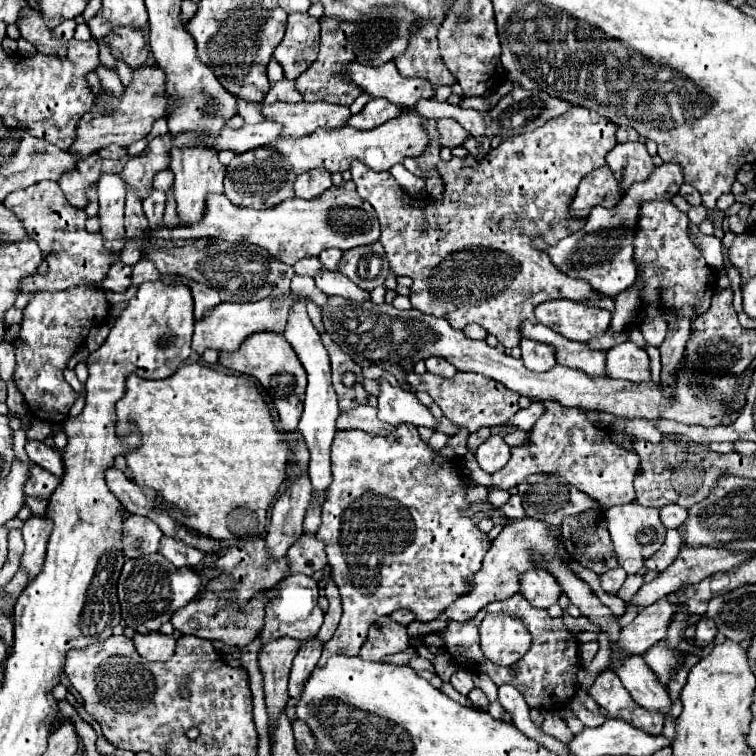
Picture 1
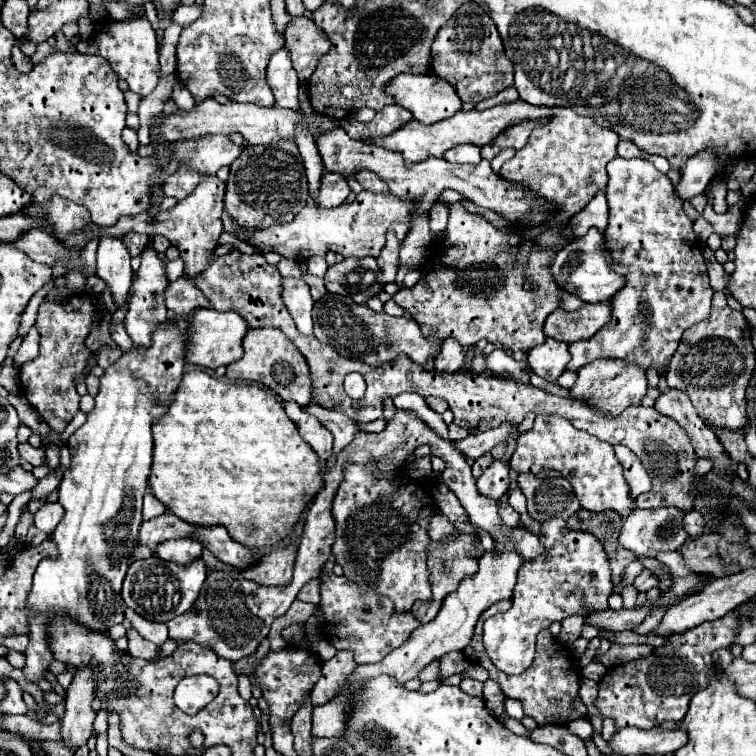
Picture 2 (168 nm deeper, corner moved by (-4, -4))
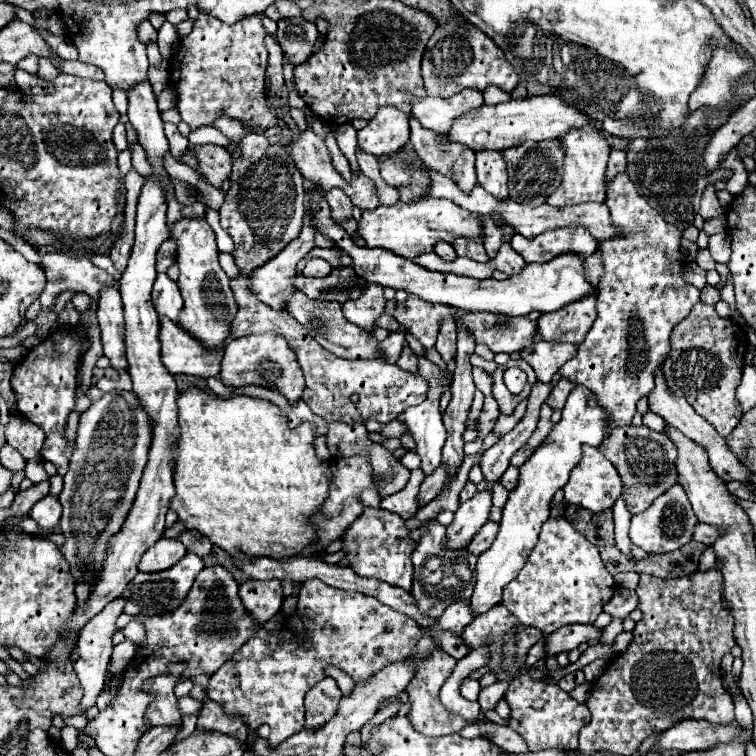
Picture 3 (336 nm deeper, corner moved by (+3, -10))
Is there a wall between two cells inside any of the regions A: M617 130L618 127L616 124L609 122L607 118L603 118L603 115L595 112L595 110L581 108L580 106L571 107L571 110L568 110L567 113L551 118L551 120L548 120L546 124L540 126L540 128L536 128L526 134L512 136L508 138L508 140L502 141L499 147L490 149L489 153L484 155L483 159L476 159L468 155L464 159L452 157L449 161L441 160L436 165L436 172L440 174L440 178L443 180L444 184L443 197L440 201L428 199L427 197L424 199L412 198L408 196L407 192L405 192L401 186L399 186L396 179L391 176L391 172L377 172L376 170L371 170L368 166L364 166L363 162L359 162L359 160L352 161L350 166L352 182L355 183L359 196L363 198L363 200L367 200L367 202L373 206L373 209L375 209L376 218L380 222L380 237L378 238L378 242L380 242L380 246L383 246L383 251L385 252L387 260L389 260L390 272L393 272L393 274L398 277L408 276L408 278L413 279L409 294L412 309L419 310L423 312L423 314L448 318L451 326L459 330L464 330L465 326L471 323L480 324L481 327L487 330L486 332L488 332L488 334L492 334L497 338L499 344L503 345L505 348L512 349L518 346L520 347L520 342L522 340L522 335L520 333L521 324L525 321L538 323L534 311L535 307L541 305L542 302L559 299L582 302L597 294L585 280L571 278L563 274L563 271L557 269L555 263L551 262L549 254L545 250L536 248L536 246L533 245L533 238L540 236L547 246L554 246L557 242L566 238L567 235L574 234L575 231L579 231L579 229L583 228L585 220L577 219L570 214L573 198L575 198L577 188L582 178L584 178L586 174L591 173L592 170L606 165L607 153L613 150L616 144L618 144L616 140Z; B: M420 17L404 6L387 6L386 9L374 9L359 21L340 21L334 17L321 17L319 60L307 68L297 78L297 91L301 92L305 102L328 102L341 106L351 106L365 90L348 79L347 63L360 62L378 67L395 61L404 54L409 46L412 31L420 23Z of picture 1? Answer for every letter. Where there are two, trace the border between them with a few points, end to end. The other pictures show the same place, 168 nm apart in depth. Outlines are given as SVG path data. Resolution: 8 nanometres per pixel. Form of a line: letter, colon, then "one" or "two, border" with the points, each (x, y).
A: one
B: one

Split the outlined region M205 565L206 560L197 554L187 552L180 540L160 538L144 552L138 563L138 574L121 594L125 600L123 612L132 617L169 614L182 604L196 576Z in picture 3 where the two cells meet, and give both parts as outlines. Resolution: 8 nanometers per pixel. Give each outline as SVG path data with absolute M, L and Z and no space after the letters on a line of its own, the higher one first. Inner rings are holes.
M162 537L144 552L138 563L138 570L144 573L168 570L186 553L187 548L180 540Z
M187 552L177 564L168 568L168 570L144 573L138 571L132 582L124 590L122 597L125 600L123 612L132 617L145 616L152 617L161 614L169 614L178 608L188 591L192 588L196 576L206 565L206 560L192 552Z

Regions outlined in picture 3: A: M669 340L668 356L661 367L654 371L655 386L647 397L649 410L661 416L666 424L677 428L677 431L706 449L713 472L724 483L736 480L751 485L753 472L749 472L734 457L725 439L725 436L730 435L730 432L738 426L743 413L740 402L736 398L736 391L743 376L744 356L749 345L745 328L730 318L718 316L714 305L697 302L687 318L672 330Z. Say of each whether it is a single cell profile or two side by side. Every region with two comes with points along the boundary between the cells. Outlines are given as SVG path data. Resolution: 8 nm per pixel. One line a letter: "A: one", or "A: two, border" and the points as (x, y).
A: two, border (661, 366), (667, 387), (676, 395), (682, 396), (698, 414), (724, 437)

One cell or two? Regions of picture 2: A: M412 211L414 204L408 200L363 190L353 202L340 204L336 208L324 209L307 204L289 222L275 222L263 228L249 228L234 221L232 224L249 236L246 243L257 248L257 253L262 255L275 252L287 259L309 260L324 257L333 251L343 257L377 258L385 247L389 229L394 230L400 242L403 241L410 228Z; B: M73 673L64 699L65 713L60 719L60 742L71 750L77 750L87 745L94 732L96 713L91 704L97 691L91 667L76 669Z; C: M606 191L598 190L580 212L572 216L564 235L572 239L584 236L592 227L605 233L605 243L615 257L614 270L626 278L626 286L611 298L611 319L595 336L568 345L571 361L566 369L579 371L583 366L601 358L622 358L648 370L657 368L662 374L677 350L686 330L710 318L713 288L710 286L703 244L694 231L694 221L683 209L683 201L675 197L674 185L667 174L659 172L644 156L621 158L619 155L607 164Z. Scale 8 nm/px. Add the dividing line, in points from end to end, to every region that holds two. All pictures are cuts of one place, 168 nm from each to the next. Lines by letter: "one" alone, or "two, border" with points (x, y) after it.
A: one
B: one
C: two, border (605, 191), (608, 216), (604, 232)

